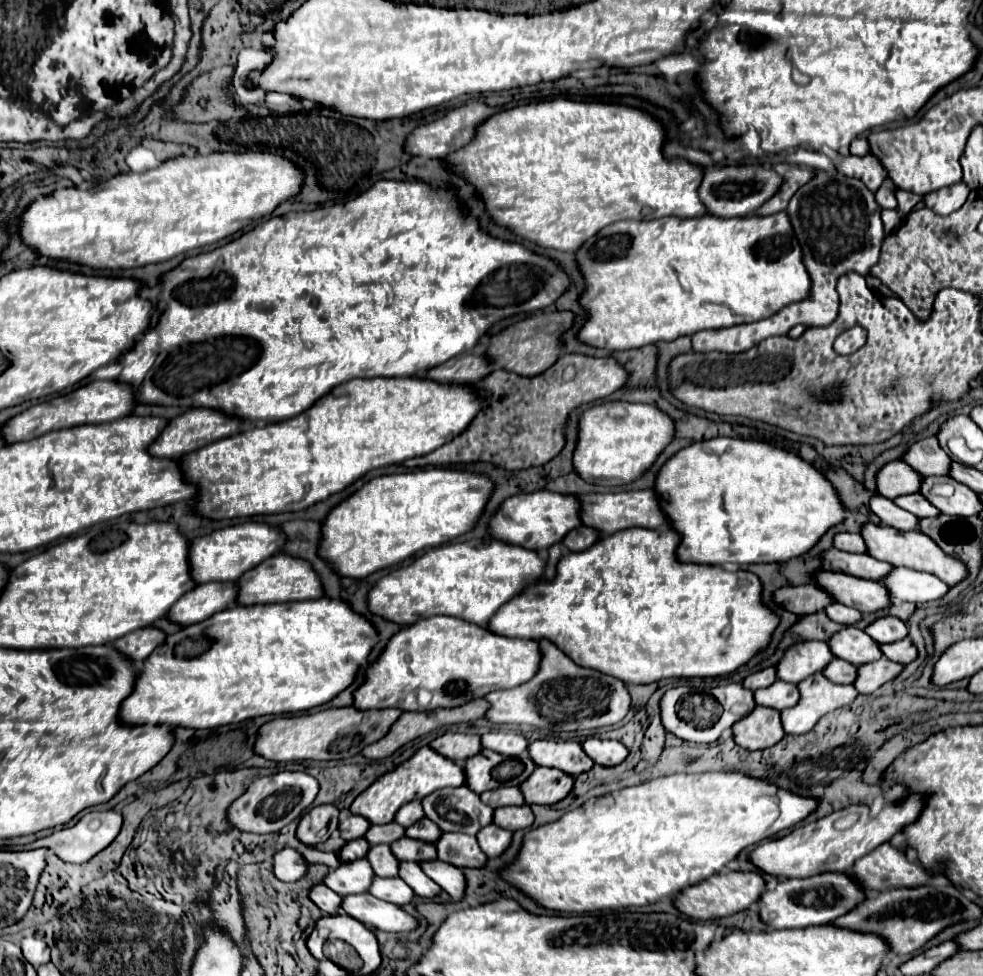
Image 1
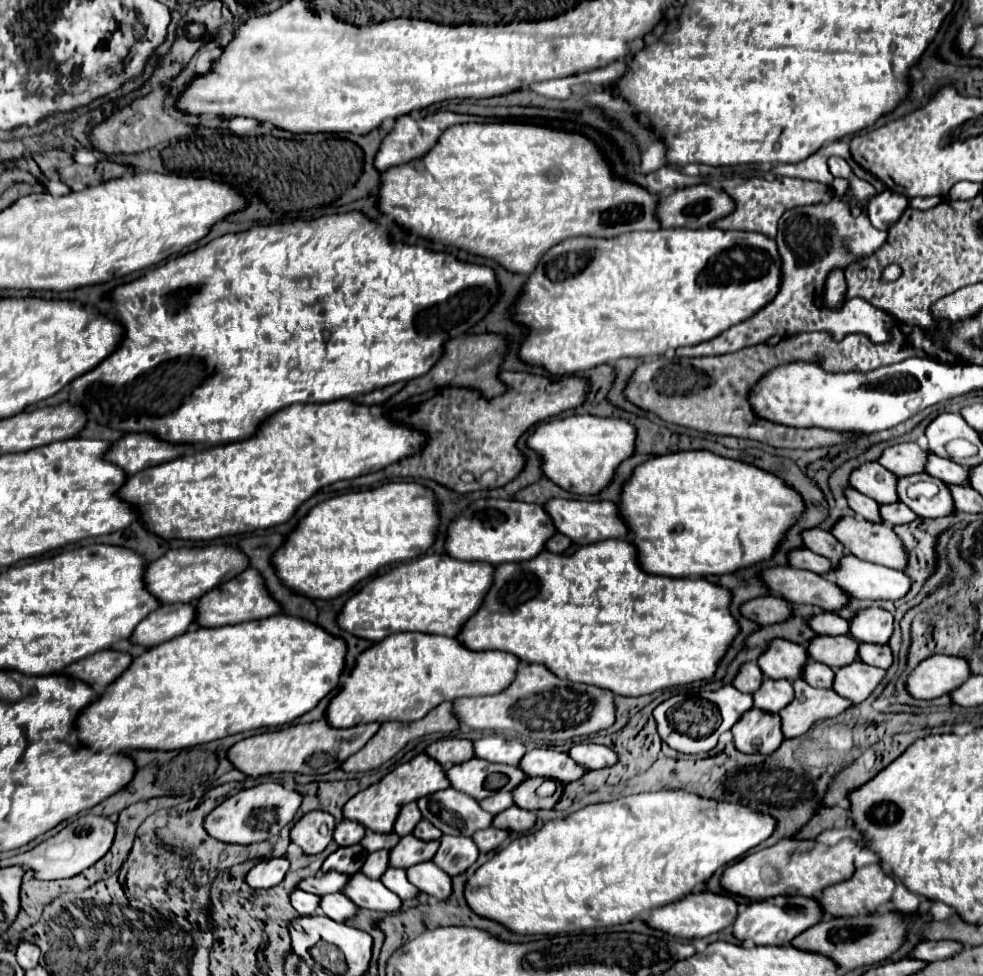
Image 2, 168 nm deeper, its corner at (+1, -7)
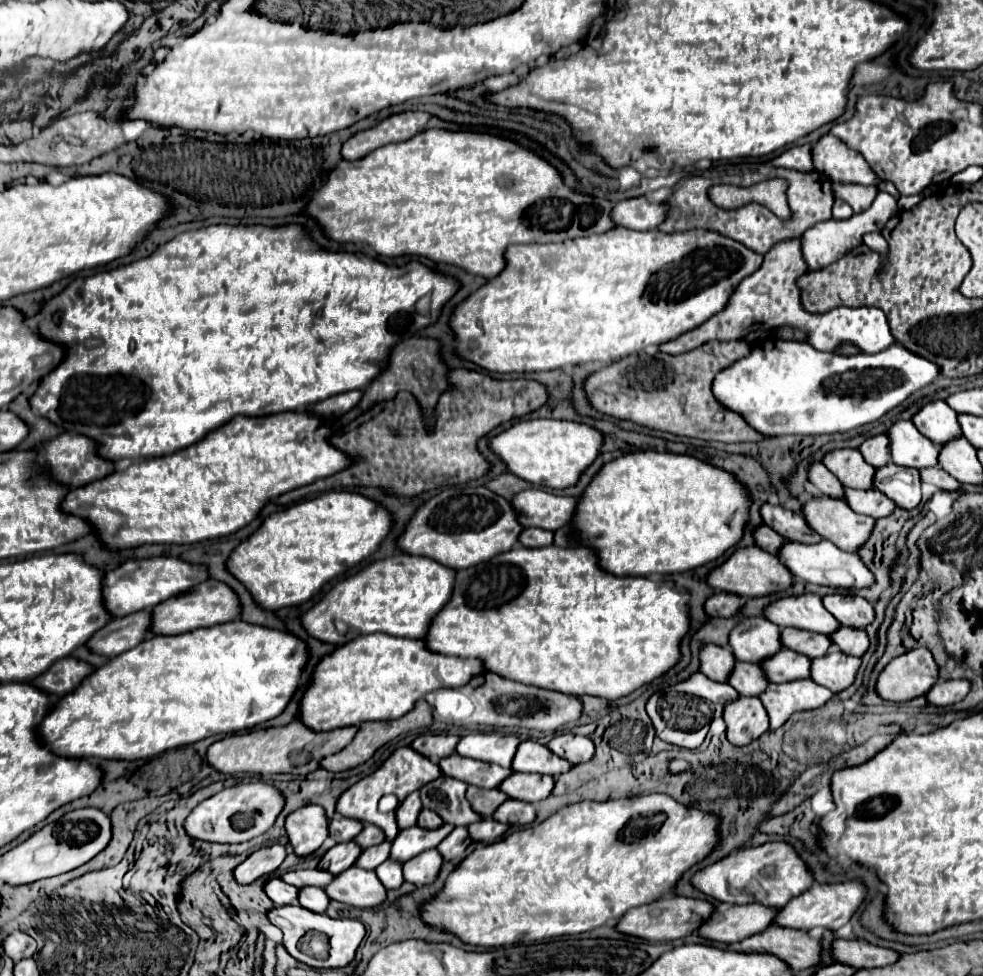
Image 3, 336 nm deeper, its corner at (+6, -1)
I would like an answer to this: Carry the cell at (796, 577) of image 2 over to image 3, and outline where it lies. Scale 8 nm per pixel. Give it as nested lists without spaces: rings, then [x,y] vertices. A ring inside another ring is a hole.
[[[737,547],[733,555],[707,575],[707,585],[715,591],[727,591],[741,597],[761,597],[791,587],[793,577],[789,569],[779,561],[777,555],[769,555],[759,547]]]

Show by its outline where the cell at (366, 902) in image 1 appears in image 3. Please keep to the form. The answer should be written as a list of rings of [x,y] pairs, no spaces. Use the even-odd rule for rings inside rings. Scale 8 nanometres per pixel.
[[[303,887],[299,889],[299,905],[313,911],[313,913],[325,913],[329,905],[329,897],[321,887]]]

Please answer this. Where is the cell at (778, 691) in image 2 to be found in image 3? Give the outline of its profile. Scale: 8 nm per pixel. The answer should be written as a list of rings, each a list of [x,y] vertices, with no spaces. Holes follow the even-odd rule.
[[[741,661],[735,663],[727,681],[739,695],[753,695],[753,697],[759,697],[761,691],[765,691],[765,687],[769,685],[759,665]]]

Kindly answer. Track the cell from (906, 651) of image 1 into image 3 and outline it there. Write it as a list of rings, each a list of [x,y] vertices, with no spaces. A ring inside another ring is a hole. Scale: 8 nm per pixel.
[[[839,627],[829,635],[829,639],[845,653],[853,657],[861,657],[869,649],[869,639],[863,629],[853,629],[853,627]]]

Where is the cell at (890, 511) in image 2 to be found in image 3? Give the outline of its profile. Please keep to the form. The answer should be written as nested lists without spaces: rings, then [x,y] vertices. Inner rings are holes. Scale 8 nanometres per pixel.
[[[843,489],[843,497],[847,501],[847,505],[855,511],[855,513],[865,513],[873,519],[879,519],[883,515],[891,515],[893,509],[897,507],[891,499],[887,499],[885,495],[881,495],[875,489],[867,489],[867,491],[859,491],[859,489]]]

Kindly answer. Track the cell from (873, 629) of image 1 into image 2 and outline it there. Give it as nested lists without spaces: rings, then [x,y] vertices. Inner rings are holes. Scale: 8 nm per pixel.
[[[872,607],[860,611],[850,623],[850,635],[860,643],[886,645],[894,633],[894,619],[888,611]]]

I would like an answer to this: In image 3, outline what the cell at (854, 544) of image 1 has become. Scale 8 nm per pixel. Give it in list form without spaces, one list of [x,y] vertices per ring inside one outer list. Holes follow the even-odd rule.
[[[765,503],[759,509],[763,523],[769,525],[773,531],[777,531],[779,535],[783,535],[789,541],[799,541],[799,543],[817,543],[821,541],[821,535],[817,535],[799,513],[793,513],[785,507],[775,507]]]

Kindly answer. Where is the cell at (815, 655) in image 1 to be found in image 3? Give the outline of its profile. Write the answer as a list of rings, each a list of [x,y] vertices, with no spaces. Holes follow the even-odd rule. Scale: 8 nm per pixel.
[[[749,617],[739,621],[729,633],[729,645],[737,661],[761,663],[767,655],[781,649],[781,629],[765,617]]]

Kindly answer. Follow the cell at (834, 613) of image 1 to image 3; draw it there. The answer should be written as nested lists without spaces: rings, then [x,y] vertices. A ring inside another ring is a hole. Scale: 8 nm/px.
[[[803,593],[803,595],[789,595],[769,603],[765,609],[765,619],[783,627],[797,627],[813,633],[831,635],[837,631],[837,619],[825,611],[819,595]],[[833,625],[833,629],[829,629]]]

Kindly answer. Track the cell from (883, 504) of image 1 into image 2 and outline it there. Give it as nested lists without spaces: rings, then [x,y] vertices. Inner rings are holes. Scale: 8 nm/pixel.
[[[848,489],[846,491],[846,499],[848,505],[856,511],[856,515],[864,517],[866,521],[874,521],[874,523],[882,523],[882,515],[880,515],[880,503],[876,503],[874,499],[858,493],[856,489]]]

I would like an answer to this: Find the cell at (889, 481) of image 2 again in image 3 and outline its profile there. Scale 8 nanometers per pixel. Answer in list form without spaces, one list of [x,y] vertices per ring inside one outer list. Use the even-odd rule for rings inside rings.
[[[833,449],[825,453],[823,465],[851,489],[873,489],[873,471],[857,449]]]

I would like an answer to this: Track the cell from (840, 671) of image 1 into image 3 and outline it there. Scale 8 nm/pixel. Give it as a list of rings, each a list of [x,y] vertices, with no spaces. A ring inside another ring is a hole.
[[[785,647],[761,661],[761,669],[769,683],[787,683],[795,679],[805,679],[809,677],[809,667],[811,659],[805,659],[805,655],[797,655],[795,651],[787,651]]]

